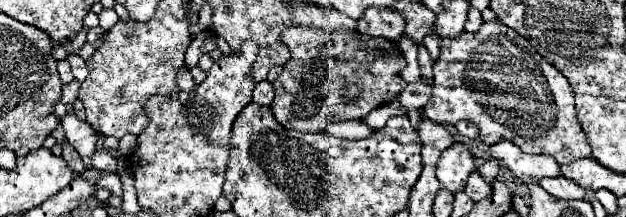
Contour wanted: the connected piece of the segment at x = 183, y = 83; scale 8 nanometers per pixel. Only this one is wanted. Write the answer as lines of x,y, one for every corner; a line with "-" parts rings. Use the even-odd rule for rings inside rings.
180,68
180,72
178,72
178,88
180,90
194,90
196,88
196,82
192,80
188,68

